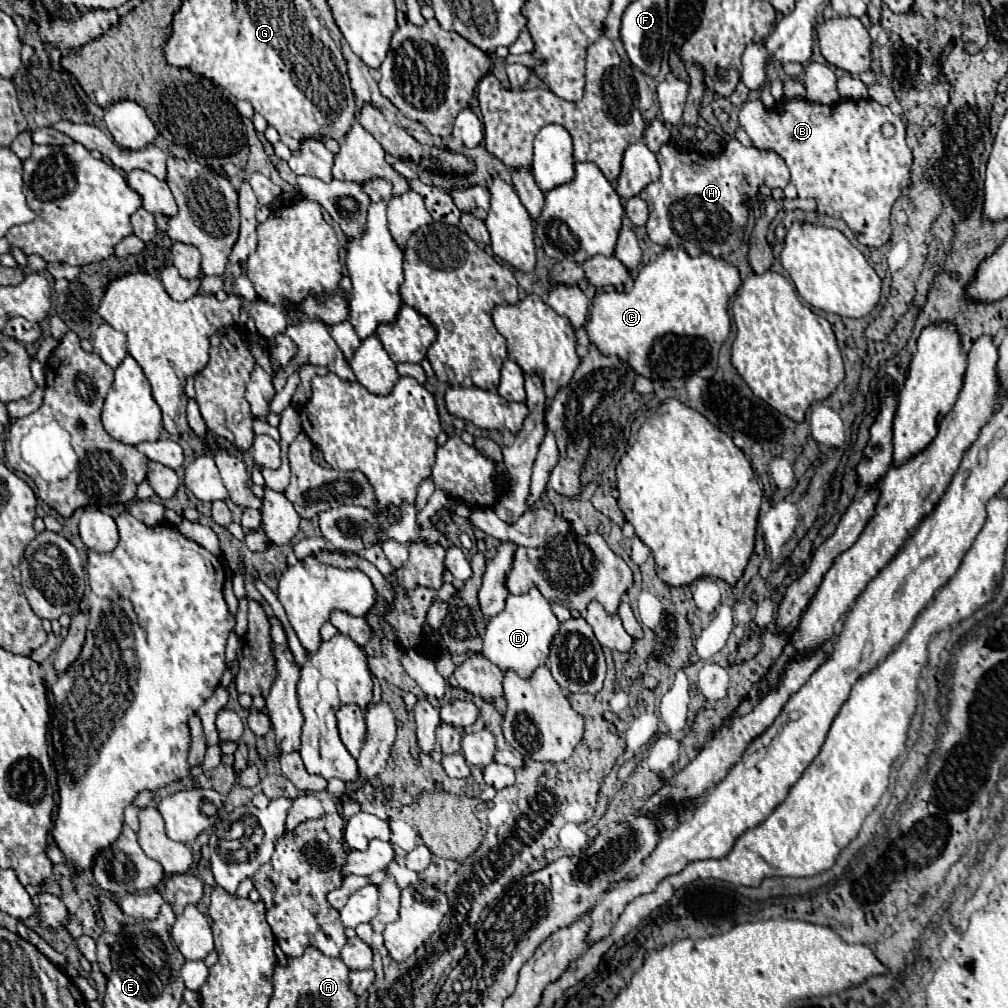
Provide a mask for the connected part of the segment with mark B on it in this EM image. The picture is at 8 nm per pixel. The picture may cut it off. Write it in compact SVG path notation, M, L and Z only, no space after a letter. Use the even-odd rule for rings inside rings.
M749 99L739 111L739 125L749 135L757 149L773 149L779 153L791 169L791 183L801 199L815 199L817 213L843 219L855 233L857 241L867 247L881 247L891 237L891 207L899 199L905 187L911 185L913 153L905 143L905 125L891 113L889 107L879 105L873 99L843 99L831 105L813 103L807 99L781 99L779 109L767 109L761 99ZM891 123L895 127L893 137L885 137L881 127Z

